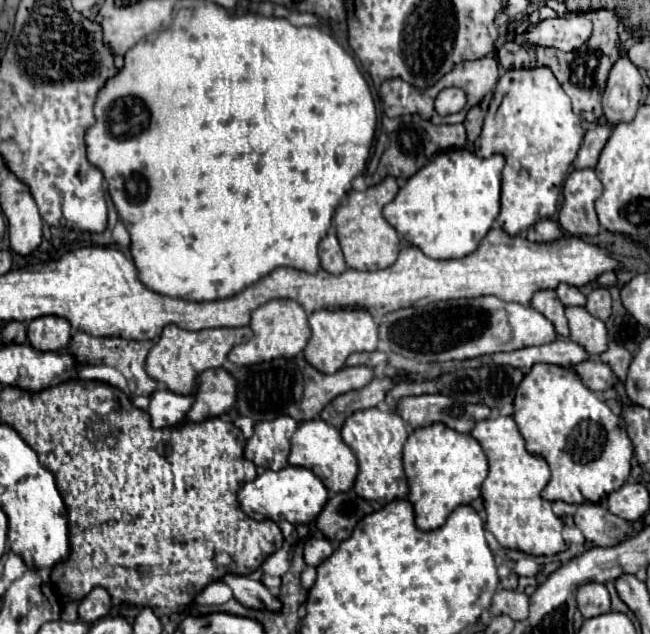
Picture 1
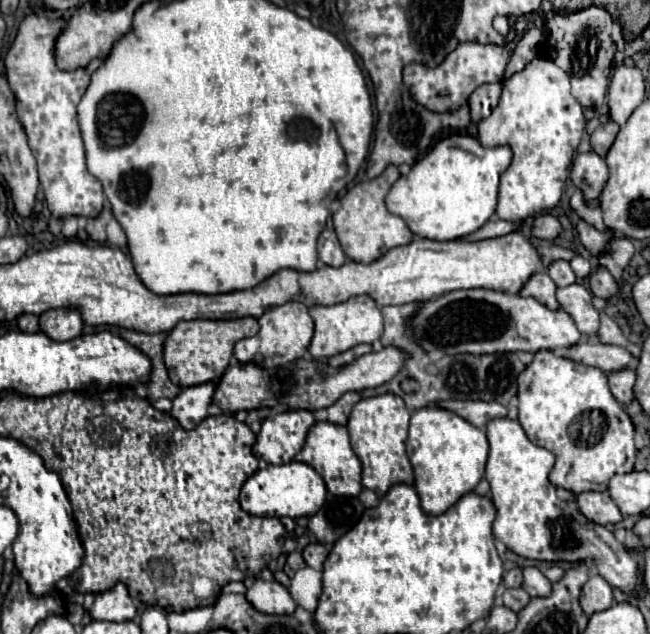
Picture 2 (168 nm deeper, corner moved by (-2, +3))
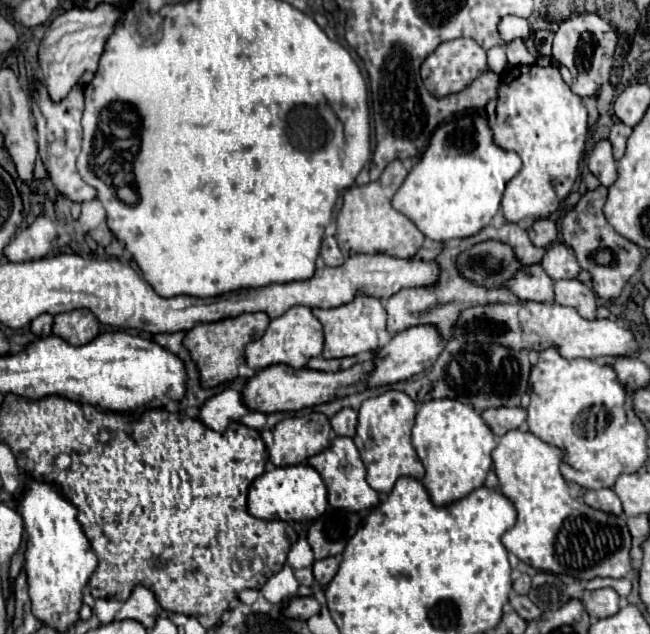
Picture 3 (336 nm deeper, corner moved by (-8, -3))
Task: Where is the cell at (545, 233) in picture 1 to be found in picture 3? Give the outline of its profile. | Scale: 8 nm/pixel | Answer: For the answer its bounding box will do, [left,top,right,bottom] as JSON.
[528,218,558,248]

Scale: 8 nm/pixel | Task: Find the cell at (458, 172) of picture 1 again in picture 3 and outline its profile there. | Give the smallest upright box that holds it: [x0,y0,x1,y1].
[392,110,520,242]

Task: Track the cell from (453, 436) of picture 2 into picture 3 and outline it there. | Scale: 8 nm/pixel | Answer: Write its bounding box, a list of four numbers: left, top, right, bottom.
[412,398,496,506]

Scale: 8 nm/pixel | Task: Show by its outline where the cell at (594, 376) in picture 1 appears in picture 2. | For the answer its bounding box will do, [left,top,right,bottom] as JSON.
[608,368,634,404]

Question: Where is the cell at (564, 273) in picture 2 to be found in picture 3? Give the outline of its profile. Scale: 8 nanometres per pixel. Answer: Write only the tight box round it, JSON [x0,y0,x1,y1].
[540,242,580,280]

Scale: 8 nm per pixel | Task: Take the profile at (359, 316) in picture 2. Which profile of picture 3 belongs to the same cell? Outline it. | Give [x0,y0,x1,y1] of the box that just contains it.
[314,294,386,358]

